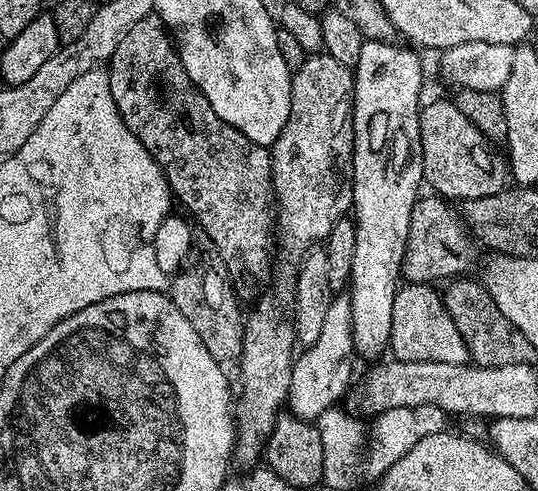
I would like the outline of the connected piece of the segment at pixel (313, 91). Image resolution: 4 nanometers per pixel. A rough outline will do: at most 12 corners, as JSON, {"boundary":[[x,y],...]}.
{"boundary":[[354,71],[290,79],[269,147],[282,262],[245,319],[233,461],[263,457],[296,357],[302,255],[354,204]]}

